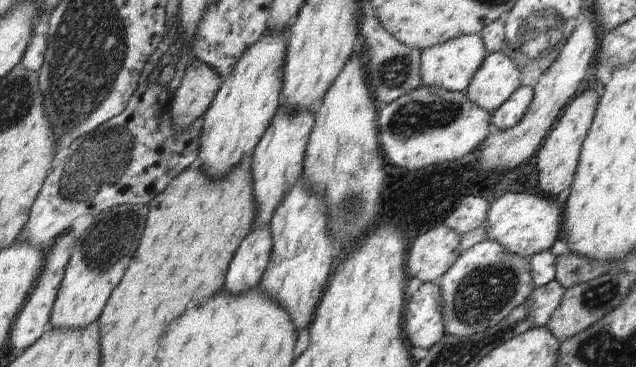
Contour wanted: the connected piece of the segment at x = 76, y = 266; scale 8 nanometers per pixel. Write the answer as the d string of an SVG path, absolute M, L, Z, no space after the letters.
M124 204L101 211L90 227L75 238L52 309L50 325L53 328L86 328L98 320L138 248L148 210L146 205Z

